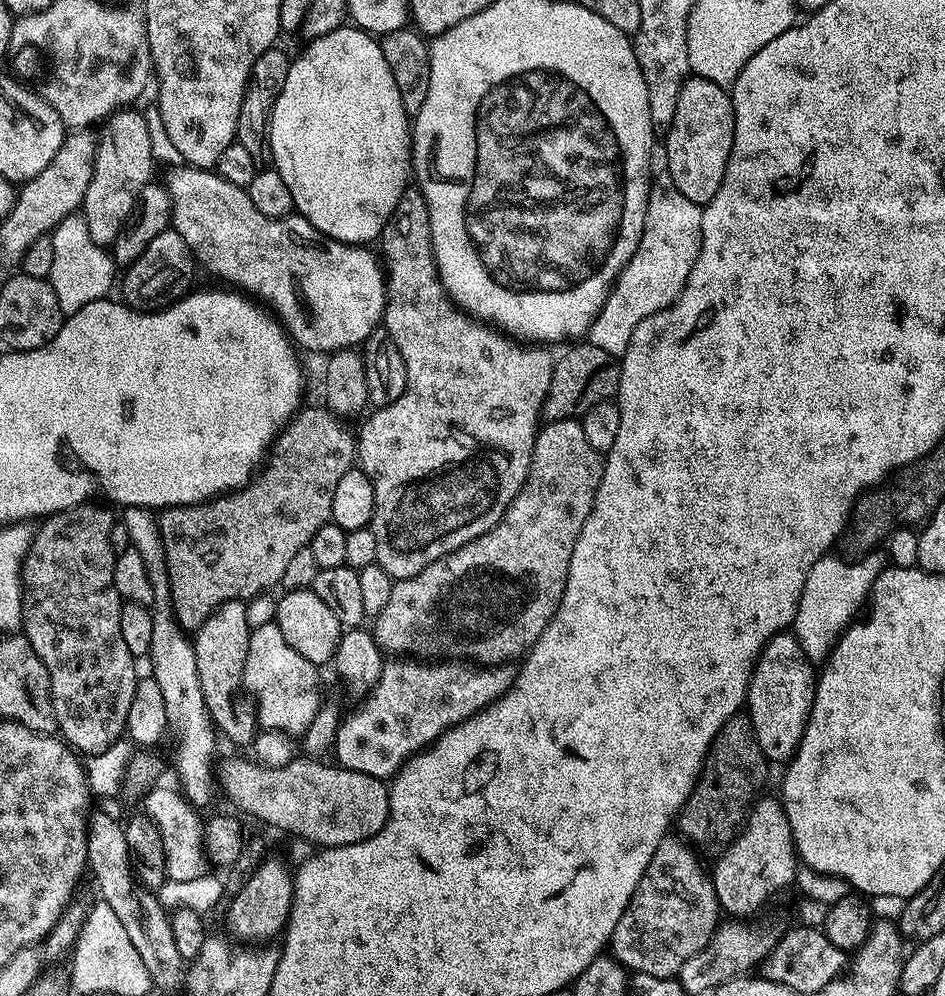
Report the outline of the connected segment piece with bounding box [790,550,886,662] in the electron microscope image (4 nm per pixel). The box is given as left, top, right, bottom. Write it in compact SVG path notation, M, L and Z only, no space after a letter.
M873 550L864 559L855 562L829 554L814 562L814 566L810 566L810 574L806 574L806 582L802 586L796 619L790 625L796 640L804 647L808 660L823 662L828 659L829 651L839 640L840 633L857 619L856 611L865 607L872 583L885 567L886 556L880 550Z

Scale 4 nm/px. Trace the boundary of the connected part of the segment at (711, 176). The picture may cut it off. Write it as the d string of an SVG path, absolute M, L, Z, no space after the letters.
M689 75L682 86L682 94L678 94L678 107L674 110L674 118L667 125L666 132L666 174L674 186L678 186L678 190L690 198L690 202L701 206L708 204L710 198L718 194L718 186L722 186L734 142L734 106L729 89L701 76Z

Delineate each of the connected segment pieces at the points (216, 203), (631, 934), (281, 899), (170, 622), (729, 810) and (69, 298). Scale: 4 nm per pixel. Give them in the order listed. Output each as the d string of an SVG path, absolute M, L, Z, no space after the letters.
M184 166L179 170L173 171L171 174L173 174L172 181L167 181L166 187L172 196L172 224L174 225L174 230L178 234L182 234L186 246L190 246L192 257L196 260L197 265L203 271L205 268L212 276L221 276L224 280L230 280L234 283L231 285L237 286L239 289L253 294L255 297L261 298L260 296L262 296L264 299L269 300L269 302L266 302L271 306L275 315L284 325L291 339L301 349L309 348L312 352L331 354L339 350L339 348L351 348L363 345L364 341L368 339L369 334L375 328L381 327L384 318L384 305L388 303L388 285L386 283L385 269L382 267L377 253L375 251L373 251L374 253L371 252L373 250L371 247L338 242L334 238L318 232L314 226L310 226L310 222L306 222L304 216L299 214L283 216L280 220L266 218L266 214L261 214L258 210L254 210L254 202L250 202L245 189L226 182L222 177L217 176L215 171Z
M664 839L658 850L654 850L650 866L646 866L640 885L634 890L622 918L618 918L618 926L614 926L610 941L611 955L629 973L641 972L663 980L679 977L685 962L694 958L694 954L698 954L711 942L712 935L722 920L716 891L709 873L700 869L700 864L696 861L697 853L683 839L672 839Z
M263 859L257 869L250 874L250 878L245 882L242 890L231 897L232 905L228 908L228 924L232 927L233 932L238 935L235 937L246 942L264 942L274 938L272 936L276 934L278 936L285 929L288 915L292 909L292 895L295 889L296 881L291 867L288 869L280 860Z
M124 508L122 523L130 530L130 545L142 554L146 562L146 572L150 574L150 584L154 586L156 603L152 608L154 618L154 638L152 639L151 679L158 682L166 702L166 718L171 735L176 735L176 776L180 779L179 791L185 800L193 806L208 804L218 792L218 768L216 764L216 740L218 733L208 712L206 698L202 698L202 682L198 679L198 658L196 645L188 640L185 631L172 615L170 586L168 585L168 567L166 550L162 546L160 525L157 517L146 508Z
M747 714L730 717L712 739L698 778L676 814L675 831L680 831L677 833L701 853L723 853L747 824L752 805L761 795L760 787L768 780L768 767L770 761L758 746L752 719Z
M73 214L62 218L57 228L52 229L52 245L54 246L54 262L50 265L47 281L51 284L58 298L58 306L71 314L82 310L82 306L90 306L90 302L105 299L112 288L112 275L118 272L109 249L94 242L87 229L83 215Z

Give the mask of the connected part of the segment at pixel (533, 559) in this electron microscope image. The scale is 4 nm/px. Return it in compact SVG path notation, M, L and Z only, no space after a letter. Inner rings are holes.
M579 419L545 423L536 434L526 482L514 502L510 502L504 517L486 534L466 542L466 546L430 562L430 566L410 578L395 581L390 602L374 617L377 644L384 650L397 648L400 654L440 652L436 654L469 658L486 666L512 662L515 656L523 657L542 630L546 630L562 602L574 542L578 542L578 534L582 534L582 526L586 526L586 518L590 518L603 473L601 453L586 442Z

